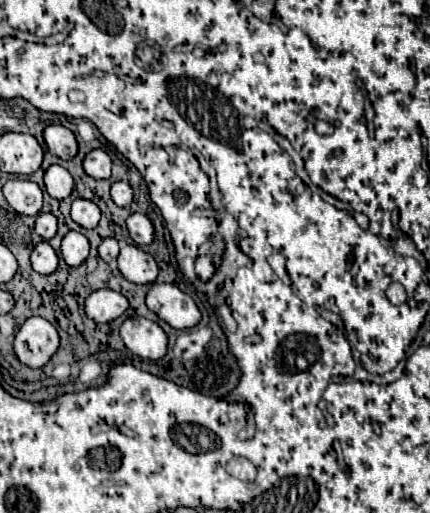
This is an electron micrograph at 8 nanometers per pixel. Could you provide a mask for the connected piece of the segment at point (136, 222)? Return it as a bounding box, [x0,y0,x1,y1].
[128,214,154,244]

